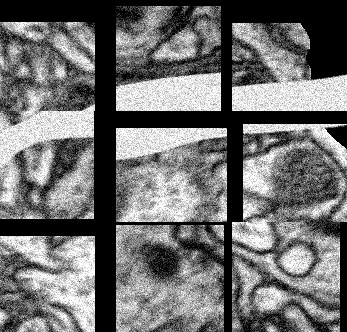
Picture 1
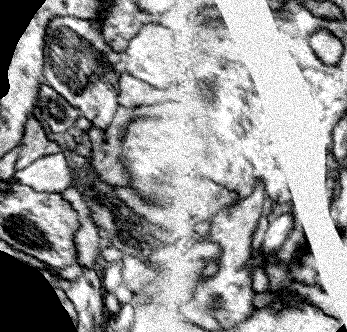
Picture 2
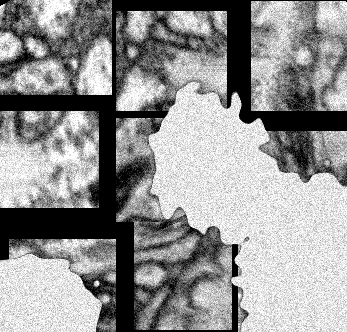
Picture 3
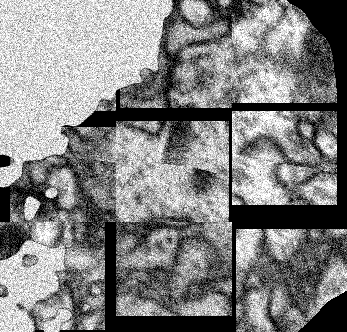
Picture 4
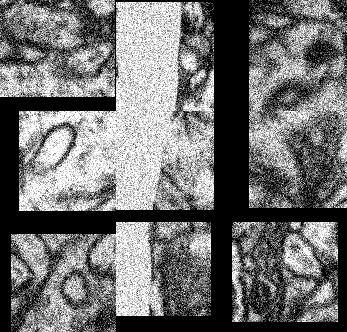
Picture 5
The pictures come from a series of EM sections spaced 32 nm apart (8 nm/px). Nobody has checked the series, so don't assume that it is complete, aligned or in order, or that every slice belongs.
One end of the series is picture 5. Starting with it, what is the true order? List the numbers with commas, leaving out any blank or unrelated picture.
5, 2, 1, 4, 3

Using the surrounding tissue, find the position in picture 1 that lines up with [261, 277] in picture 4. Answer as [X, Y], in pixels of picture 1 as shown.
[4, 259]

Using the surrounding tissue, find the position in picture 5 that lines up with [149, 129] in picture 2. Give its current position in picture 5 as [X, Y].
[196, 201]

